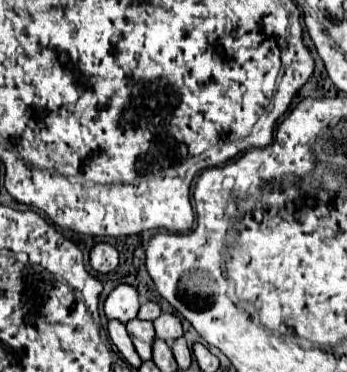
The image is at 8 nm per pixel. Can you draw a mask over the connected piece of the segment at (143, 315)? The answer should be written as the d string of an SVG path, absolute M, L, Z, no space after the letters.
M147 301L147 303L143 303L141 309L139 309L139 319L149 319L149 321L153 321L153 319L157 319L159 315L161 315L161 309L159 309L159 305L157 305L155 301Z

